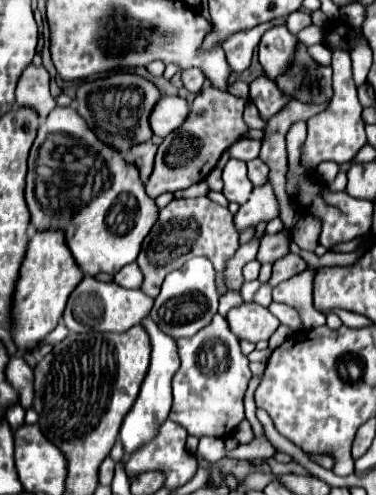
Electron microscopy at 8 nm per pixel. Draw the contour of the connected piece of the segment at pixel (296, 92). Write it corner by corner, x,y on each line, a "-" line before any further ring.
298,41
294,57
288,69
274,79
278,89
290,99
302,103
328,103
332,91
332,67
318,65
306,51
306,45

